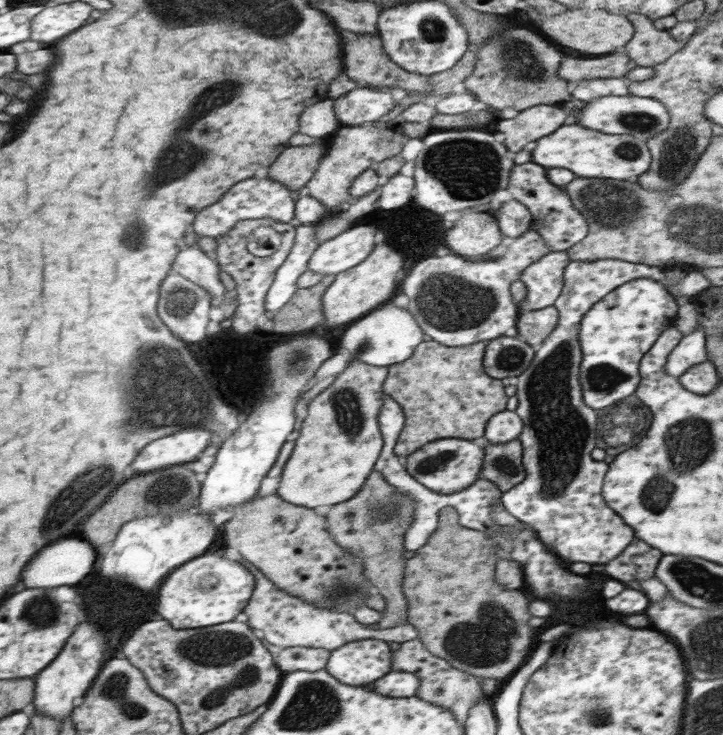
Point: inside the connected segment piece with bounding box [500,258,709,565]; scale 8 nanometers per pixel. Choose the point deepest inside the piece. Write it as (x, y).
(560, 500)

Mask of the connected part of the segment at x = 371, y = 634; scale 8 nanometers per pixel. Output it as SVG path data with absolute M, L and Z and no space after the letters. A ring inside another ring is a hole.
M240 558L237 561L248 568L253 574L255 587L252 596L243 613L247 616L245 624L252 626L253 630L261 630L263 638L273 647L304 647L324 649L329 652L336 650L352 641L364 639L383 640L385 643L394 642L399 645L418 637L418 632L409 624L385 628L385 630L371 630L359 625L348 612L335 612L333 609L318 608L313 603L287 595L285 591L277 589L263 573L256 572L247 560Z

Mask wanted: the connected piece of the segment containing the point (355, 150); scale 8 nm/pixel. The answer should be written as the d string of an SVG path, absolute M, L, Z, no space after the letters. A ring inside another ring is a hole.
M377 120L368 124L341 126L329 138L328 151L325 151L325 157L320 161L316 174L308 180L307 196L321 202L326 214L337 213L340 211L339 203L347 197L348 189L354 182L353 178L374 168L383 160L398 155L407 141L408 137L396 123Z

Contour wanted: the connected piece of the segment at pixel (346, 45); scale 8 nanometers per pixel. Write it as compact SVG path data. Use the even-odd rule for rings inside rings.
M342 31L345 34L345 42L343 42L343 65L345 65L345 76L349 80L353 80L356 84L365 84L365 87L375 89L387 88L401 88L406 92L415 92L415 94L425 94L431 92L431 85L429 85L428 76L407 72L399 68L397 64L393 63L381 46L381 39L376 35L353 33L353 40L350 40L350 33Z

